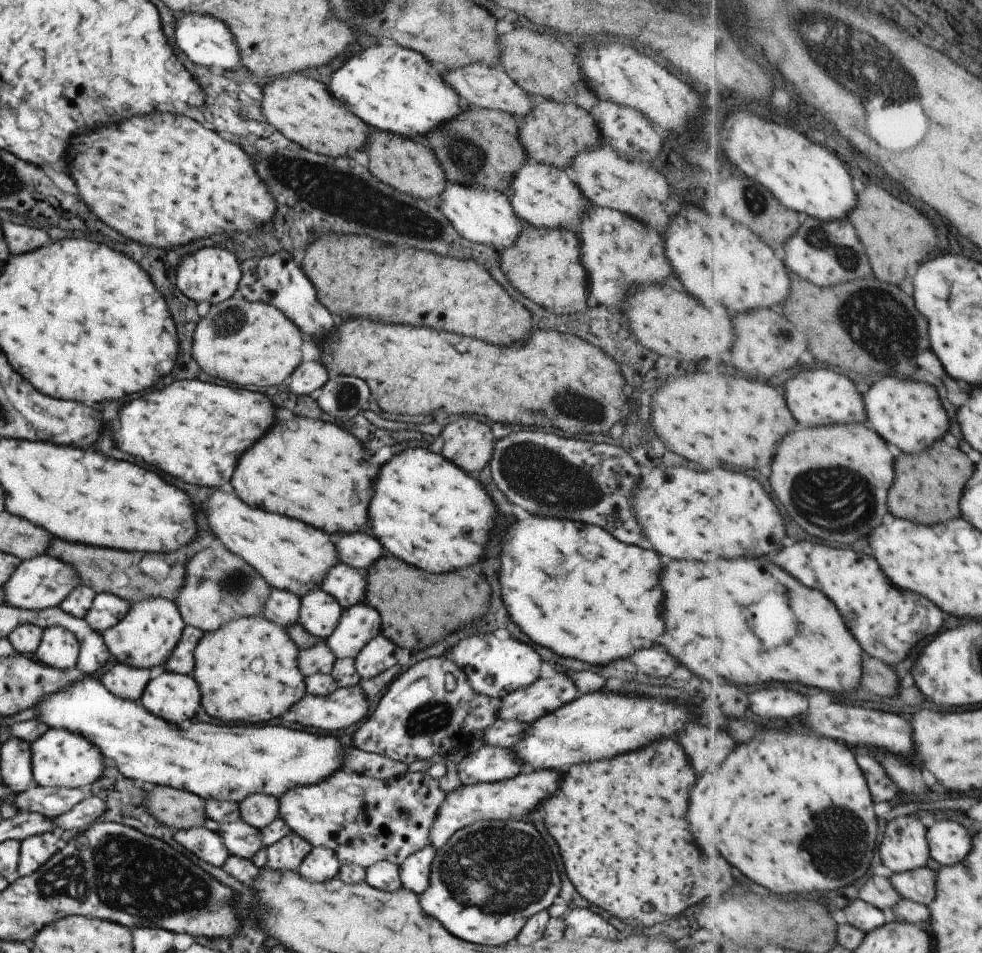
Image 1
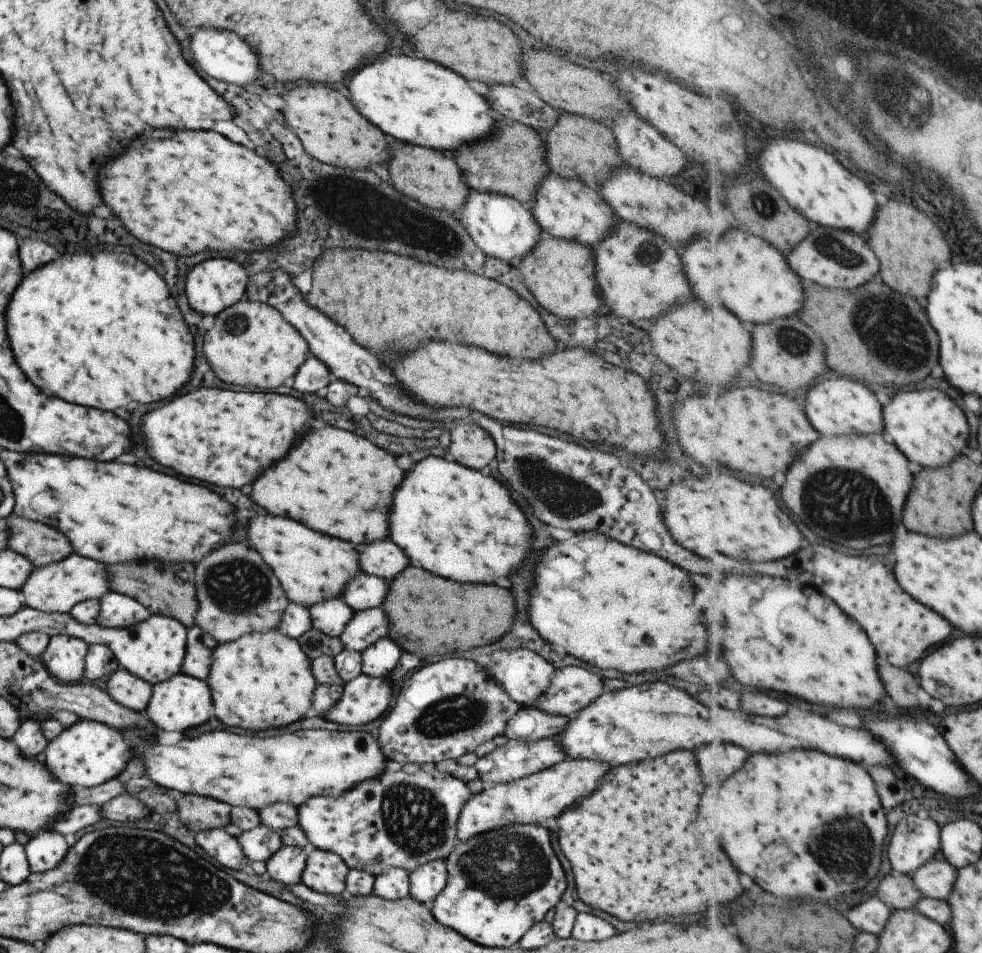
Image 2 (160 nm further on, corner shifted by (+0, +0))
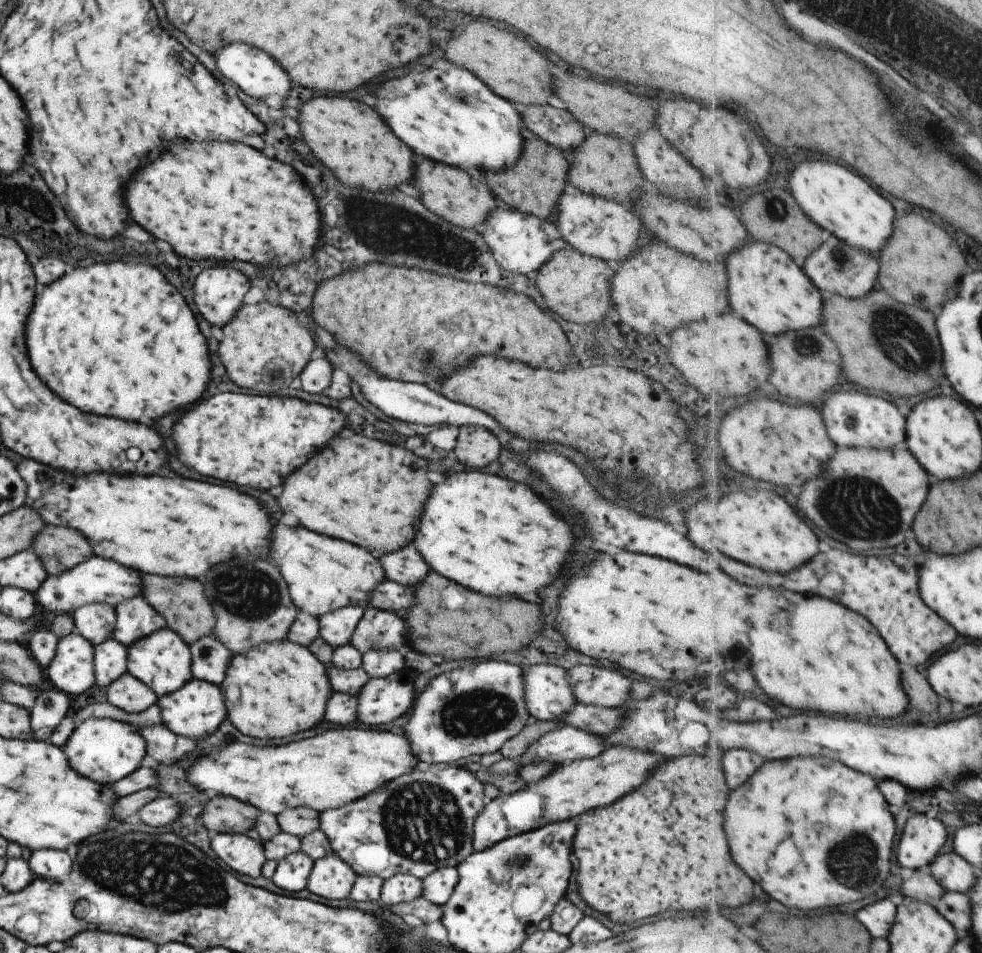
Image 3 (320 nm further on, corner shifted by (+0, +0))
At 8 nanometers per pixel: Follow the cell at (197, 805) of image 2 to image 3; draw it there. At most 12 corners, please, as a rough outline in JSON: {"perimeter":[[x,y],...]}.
{"perimeter":[[237,798],[205,802],[201,824],[209,834],[243,835],[259,812]]}

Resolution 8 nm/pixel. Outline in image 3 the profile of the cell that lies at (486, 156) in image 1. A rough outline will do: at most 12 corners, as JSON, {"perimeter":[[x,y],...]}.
{"perimeter":[[542,140],[505,171],[483,171],[494,198],[555,222],[570,166]]}

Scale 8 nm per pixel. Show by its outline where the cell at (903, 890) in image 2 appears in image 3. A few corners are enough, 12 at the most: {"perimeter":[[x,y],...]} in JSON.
{"perimeter":[[916,870],[901,894],[937,907],[947,893],[928,870]]}

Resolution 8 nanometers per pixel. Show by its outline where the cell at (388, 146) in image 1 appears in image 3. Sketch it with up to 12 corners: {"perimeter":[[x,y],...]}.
{"perimeter":[[417,158],[427,210],[478,229],[497,206],[481,177]]}

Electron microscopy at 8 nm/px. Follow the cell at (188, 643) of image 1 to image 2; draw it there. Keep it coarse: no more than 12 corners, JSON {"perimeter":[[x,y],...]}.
{"perimeter":[[186,629],[180,672],[205,681],[216,640]]}

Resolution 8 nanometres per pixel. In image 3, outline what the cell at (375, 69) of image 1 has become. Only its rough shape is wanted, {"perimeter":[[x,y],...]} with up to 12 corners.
{"perimeter":[[461,67],[375,92],[417,157],[468,172],[520,159],[519,113]]}

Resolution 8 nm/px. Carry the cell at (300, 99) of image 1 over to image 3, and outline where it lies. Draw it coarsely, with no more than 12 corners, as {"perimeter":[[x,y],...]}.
{"perimeter":[[303,106],[302,139],[341,184],[387,192],[413,154],[373,108]]}

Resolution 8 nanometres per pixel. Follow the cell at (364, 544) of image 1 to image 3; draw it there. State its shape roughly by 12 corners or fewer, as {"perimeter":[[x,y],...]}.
{"perimeter":[[409,544],[381,556],[387,581],[413,587],[429,566]]}

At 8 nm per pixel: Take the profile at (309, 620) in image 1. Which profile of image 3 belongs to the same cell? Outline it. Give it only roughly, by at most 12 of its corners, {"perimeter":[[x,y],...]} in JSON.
{"perimeter":[[343,606],[318,618],[318,636],[347,645],[364,609]]}

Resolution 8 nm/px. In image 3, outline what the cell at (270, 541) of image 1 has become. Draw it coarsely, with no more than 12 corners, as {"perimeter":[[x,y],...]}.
{"perimeter":[[277,524],[269,556],[293,606],[365,610],[386,580],[367,550]]}

